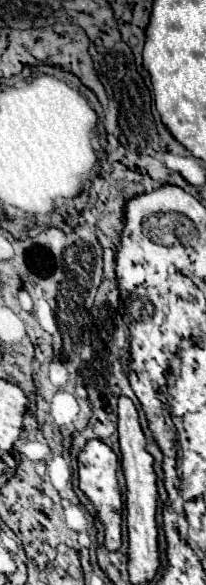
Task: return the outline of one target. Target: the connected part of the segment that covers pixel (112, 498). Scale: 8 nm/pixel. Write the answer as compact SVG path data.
M92 439L86 443L82 453L78 455L78 471L80 471L80 489L88 495L92 505L96 507L104 527L106 527L106 549L116 551L122 545L122 495L120 495L120 485L116 477L118 469L118 457L116 453L102 443L100 439Z

